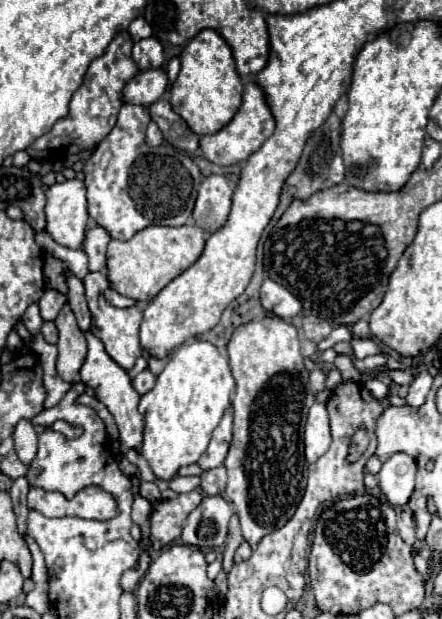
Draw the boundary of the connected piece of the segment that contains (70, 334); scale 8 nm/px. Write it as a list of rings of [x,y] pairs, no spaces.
[[[68,303],[62,307],[62,311],[54,323],[60,331],[56,371],[64,381],[78,383],[80,381],[80,365],[84,363],[84,357],[86,357],[86,339],[84,339],[82,331],[78,329],[76,317],[70,311]]]

